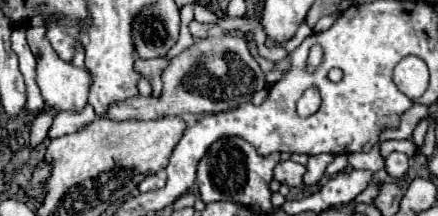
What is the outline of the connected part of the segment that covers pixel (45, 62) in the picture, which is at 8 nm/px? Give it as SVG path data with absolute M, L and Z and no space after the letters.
M28 27L26 29L26 39L28 45L38 61L36 67L36 83L42 91L42 97L46 101L48 107L56 107L60 111L80 111L86 105L88 99L88 87L90 87L90 75L86 69L74 67L72 63L66 63L64 59L58 59L58 55L54 55L54 49L50 47L50 43L46 43L46 27Z

